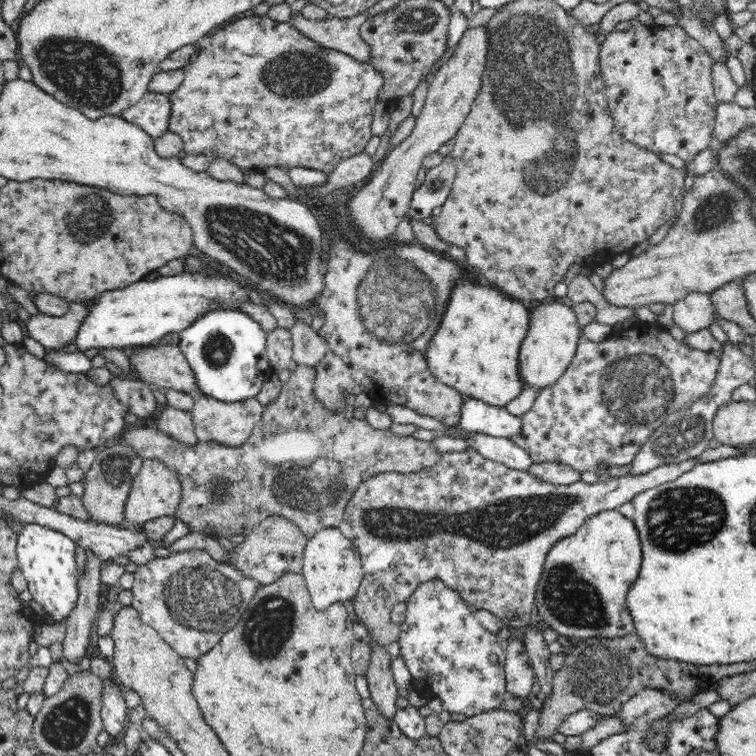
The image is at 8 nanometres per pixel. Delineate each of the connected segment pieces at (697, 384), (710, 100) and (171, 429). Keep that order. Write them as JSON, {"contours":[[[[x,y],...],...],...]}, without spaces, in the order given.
{"contours":[[[[637,320],[602,342],[592,342],[580,332],[576,354],[564,375],[552,386],[539,390],[530,410],[520,417],[520,430],[508,439],[526,450],[534,463],[565,464],[579,473],[594,471],[598,464],[626,466],[662,426],[667,414],[687,409],[708,394],[719,367],[718,353],[688,347],[655,323]]],[[[654,24],[650,27],[640,25],[636,28],[630,28],[628,32],[613,31],[608,33],[600,47],[599,61],[607,104],[615,127],[626,140],[657,155],[674,154],[674,156],[678,156],[684,161],[692,161],[696,154],[709,148],[714,133],[716,106],[718,106],[719,100],[715,97],[711,77],[713,56],[695,38],[692,38],[682,28],[660,28],[660,26]]],[[[166,405],[164,410],[160,412],[157,428],[186,445],[190,446],[199,442],[192,422],[191,411],[178,410]]]]}

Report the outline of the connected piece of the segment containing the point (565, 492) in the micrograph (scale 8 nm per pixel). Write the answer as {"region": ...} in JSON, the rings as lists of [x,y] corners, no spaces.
{"region":[[[470,448],[466,451],[444,453],[437,464],[427,469],[422,469],[419,472],[399,473],[386,471],[370,476],[370,478],[366,478],[366,480],[360,482],[360,486],[356,488],[353,496],[350,497],[339,526],[342,535],[350,540],[356,551],[358,551],[364,571],[364,578],[358,590],[356,590],[354,598],[351,598],[354,611],[356,612],[355,616],[358,622],[365,626],[368,632],[367,636],[371,638],[371,642],[386,647],[399,640],[401,631],[399,624],[392,622],[390,619],[390,612],[392,612],[394,605],[399,602],[407,602],[419,584],[431,580],[440,580],[445,585],[450,586],[450,588],[454,589],[476,611],[489,610],[492,614],[496,614],[496,616],[499,616],[501,619],[516,620],[524,615],[535,613],[535,598],[537,595],[538,583],[542,576],[542,571],[544,570],[545,558],[555,542],[576,532],[587,519],[590,519],[595,514],[602,513],[606,510],[618,511],[624,504],[632,503],[631,500],[636,497],[637,494],[657,487],[658,485],[664,485],[665,482],[675,481],[685,472],[692,470],[698,463],[702,463],[701,458],[696,457],[683,460],[676,464],[657,466],[650,472],[646,472],[646,474],[610,477],[608,481],[599,480],[594,484],[584,483],[580,480],[568,486],[556,486],[549,482],[542,481],[541,478],[530,474],[529,471],[524,472],[523,470],[512,469],[500,462],[494,462],[493,460],[484,458],[478,451]]]}

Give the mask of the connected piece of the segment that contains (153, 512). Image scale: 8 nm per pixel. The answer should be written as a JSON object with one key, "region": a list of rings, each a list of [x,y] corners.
{"region":[[[144,459],[141,469],[133,478],[124,510],[124,520],[142,526],[145,522],[160,518],[174,517],[181,502],[182,487],[176,477],[176,471],[158,461]]]}

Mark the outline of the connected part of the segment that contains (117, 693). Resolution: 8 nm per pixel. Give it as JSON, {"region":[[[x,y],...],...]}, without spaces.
{"region":[[[113,678],[107,680],[102,695],[101,729],[112,738],[120,736],[127,729],[129,707],[126,705],[122,686]]]}

